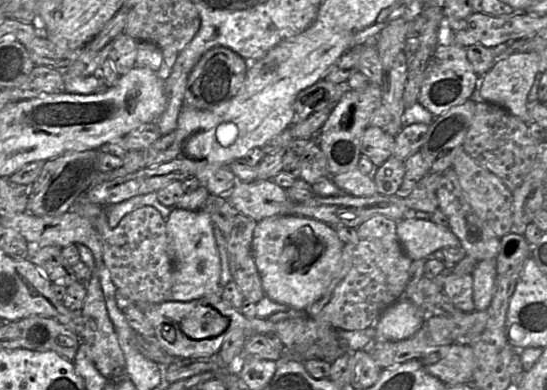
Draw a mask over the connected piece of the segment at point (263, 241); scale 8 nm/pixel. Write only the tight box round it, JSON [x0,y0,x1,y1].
[252,215,343,309]

